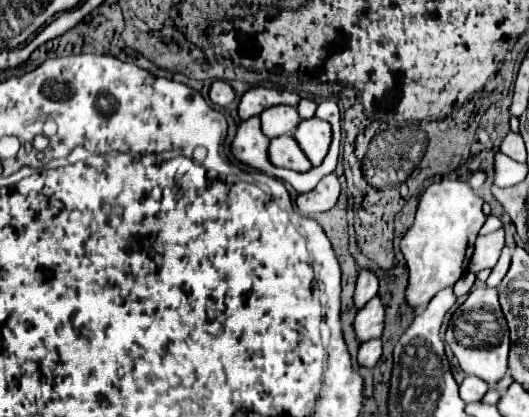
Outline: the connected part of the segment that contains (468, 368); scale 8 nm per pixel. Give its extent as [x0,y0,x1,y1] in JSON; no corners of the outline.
[446,287,510,385]

